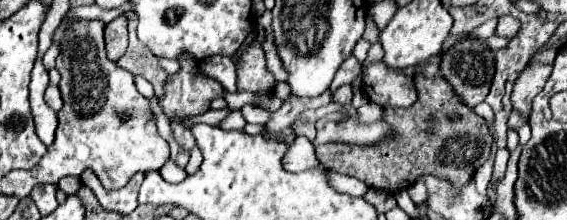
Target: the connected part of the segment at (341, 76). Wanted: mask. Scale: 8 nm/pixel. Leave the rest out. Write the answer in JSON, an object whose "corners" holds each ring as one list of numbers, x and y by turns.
{"corners":[[354,56,349,57,336,72,329,88,331,93,333,94,338,87,344,84,351,84,353,80,358,77,360,71,361,64]]}

